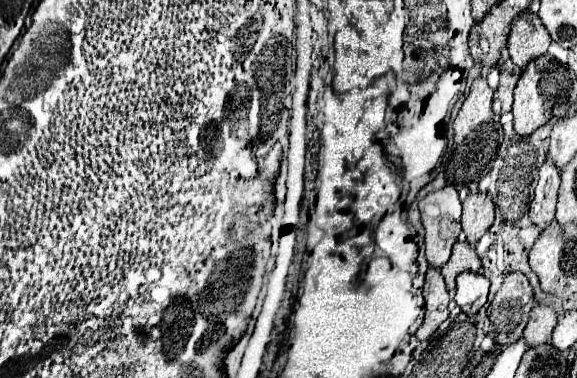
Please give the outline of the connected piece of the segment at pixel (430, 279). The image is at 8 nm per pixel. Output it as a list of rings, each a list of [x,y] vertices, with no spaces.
[[[429,268],[427,276],[425,276],[425,286],[423,286],[423,296],[425,296],[425,320],[421,324],[421,328],[417,330],[417,340],[425,342],[429,340],[429,336],[439,328],[439,324],[443,320],[449,318],[449,294],[443,282],[443,276],[437,268]]]

